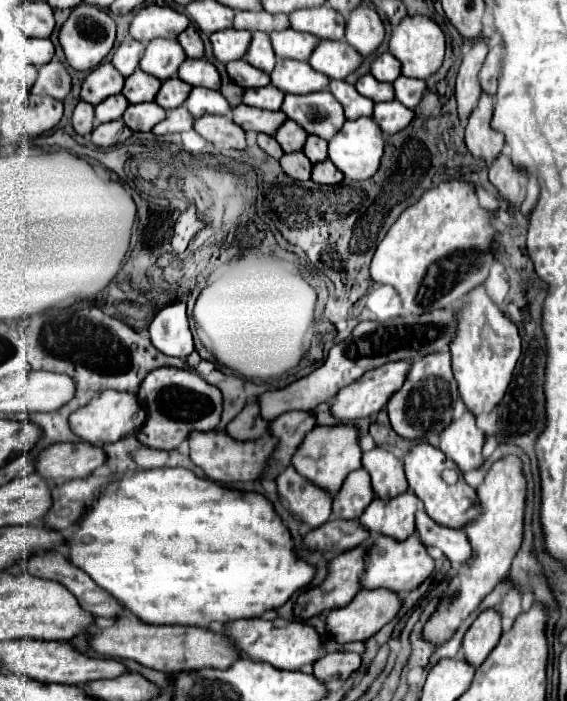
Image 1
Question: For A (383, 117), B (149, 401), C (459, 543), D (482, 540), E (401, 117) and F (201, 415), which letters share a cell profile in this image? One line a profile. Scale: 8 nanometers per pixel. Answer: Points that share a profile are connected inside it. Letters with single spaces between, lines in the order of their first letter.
A E
B F
C
D

